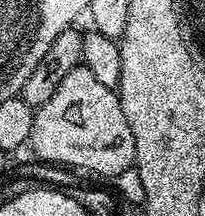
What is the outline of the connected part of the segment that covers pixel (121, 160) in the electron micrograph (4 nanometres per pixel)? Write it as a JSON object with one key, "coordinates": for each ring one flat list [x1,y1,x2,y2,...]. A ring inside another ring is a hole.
{"coordinates":[[82,66,69,70,53,98,35,109,29,149,36,161,68,170,84,168,95,176,114,178,135,162,135,143,121,110,118,91,102,82]]}

